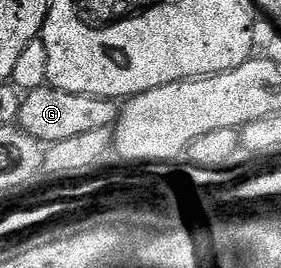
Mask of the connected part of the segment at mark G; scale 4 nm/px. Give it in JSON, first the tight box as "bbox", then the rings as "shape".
{"bbox":[17,84,120,143],"shape":[[[46,84],[26,90],[19,103],[17,125],[37,142],[54,143],[65,139],[77,139],[77,135],[99,135],[102,134],[102,129],[110,130],[119,120],[120,108],[120,102],[109,97],[73,95],[69,91],[61,91]]]}

